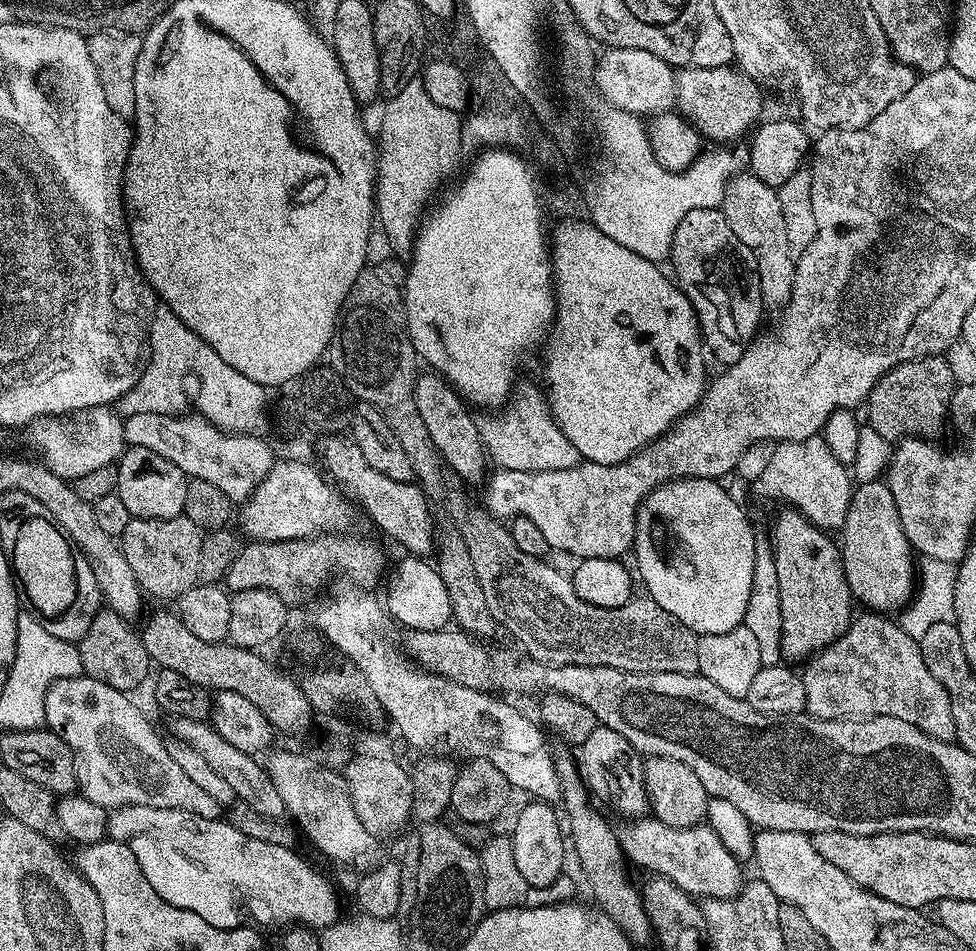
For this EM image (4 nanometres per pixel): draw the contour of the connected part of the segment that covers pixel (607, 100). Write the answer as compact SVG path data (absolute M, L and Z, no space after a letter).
M608 48L600 56L596 64L595 91L602 97L603 103L613 107L617 112L628 112L632 116L643 118L656 116L661 112L673 111L676 102L676 75L672 65L662 62L655 54L649 54L646 50L634 50L633 48Z

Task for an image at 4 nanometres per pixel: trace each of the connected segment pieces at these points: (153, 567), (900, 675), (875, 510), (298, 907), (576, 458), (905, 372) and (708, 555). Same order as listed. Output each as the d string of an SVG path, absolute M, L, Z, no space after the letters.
M183 514L174 518L132 518L118 537L122 554L140 583L140 591L168 601L190 590L200 580L198 554L202 554L203 541L202 529Z
M880 614L857 615L833 644L807 661L808 672L803 673L806 686L806 712L817 720L843 720L845 718L867 718L889 716L902 718L910 726L918 726L926 734L939 740L951 741L956 734L954 716L942 682L938 682L920 653L918 640L904 630L895 619L883 620Z
M881 479L865 480L853 487L850 506L847 508L844 525L840 529L841 560L846 574L848 588L853 599L862 600L865 609L874 612L887 612L892 608L899 609L910 597L916 580L916 564L912 562L914 552L909 546L905 532L902 530L893 495L885 481Z
M123 804L107 813L106 836L107 839L128 845L141 874L146 882L150 882L150 886L154 886L158 898L170 906L193 912L213 930L231 930L245 922L261 929L284 924L323 930L341 919L340 900L331 882L322 873L310 868L298 853L291 852L293 849L289 845L246 838L246 834L229 824L227 819L202 818L198 814L190 814L190 810Z
M523 380L515 385L514 395L503 405L501 416L497 420L483 421L483 443L491 463L497 469L514 471L570 470L581 463L578 446L562 434L545 393L541 389L539 392L530 381Z
M943 355L923 356L891 368L868 395L868 427L878 430L878 434L890 442L899 442L909 436L936 438L944 424L946 428L952 407L952 394L958 387L958 379L944 359Z
M706 478L669 480L657 486L636 511L634 553L639 583L644 583L647 599L658 602L699 637L741 627L754 582L756 532L743 506L722 485L720 480Z

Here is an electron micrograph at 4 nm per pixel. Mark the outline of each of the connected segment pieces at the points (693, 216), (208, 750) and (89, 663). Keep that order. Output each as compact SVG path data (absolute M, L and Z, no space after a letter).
M695 208L680 219L672 235L671 264L676 283L688 295L688 301L696 312L696 320L700 324L700 335L705 349L711 355L713 352L716 356L728 356L729 361L736 360L748 345L757 339L756 327L760 324L764 303L760 294L760 280L756 277L745 249L740 247L734 230L730 230L730 222L726 222L720 208Z
M177 716L171 723L171 735L177 740L194 746L194 750L198 754L202 754L202 758L206 758L208 765L234 789L234 794L239 803L250 806L250 810L258 810L258 814L262 814L262 818L267 820L280 822L285 819L284 803L278 795L278 790L274 787L268 769L261 761L260 764L256 761L259 759L253 753L243 752L235 746L230 746L230 742L226 742L212 727L211 723L203 720L191 720Z
M104 606L100 613L90 622L90 630L78 642L83 675L94 678L98 682L106 682L106 686L114 686L114 690L125 694L131 693L148 676L150 661L146 646L140 640L140 632L132 629L133 625L123 620L114 609Z

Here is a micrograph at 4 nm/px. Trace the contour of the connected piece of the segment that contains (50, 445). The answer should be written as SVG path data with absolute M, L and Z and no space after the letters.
M111 407L88 408L75 418L45 418L30 422L22 435L37 452L39 463L45 464L58 478L75 482L82 474L91 474L101 466L110 466L119 461L126 447L124 422L119 411Z

